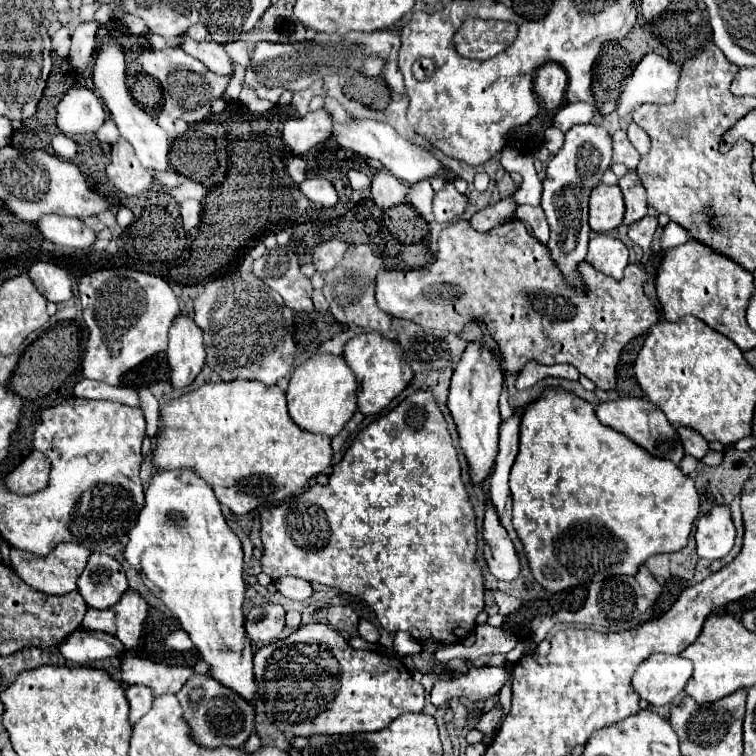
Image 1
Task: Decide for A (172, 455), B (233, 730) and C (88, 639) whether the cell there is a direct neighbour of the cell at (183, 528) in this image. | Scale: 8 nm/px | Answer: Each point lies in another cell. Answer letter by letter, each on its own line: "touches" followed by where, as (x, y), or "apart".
A: touches (198, 476)
B: touches (230, 688)
C: apart

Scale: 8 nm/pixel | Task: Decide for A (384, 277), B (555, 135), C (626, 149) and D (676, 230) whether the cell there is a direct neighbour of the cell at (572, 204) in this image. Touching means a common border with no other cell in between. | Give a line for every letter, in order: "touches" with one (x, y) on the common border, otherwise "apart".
A: touches (564, 273)
B: touches (561, 144)
C: touches (612, 148)
D: apart

